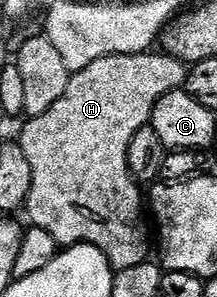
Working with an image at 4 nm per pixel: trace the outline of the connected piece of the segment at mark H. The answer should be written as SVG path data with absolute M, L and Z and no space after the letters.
M165 53L154 54L100 57L98 61L92 61L92 65L73 72L68 81L68 89L64 89L64 97L60 97L60 101L56 101L56 105L52 105L52 109L48 109L48 113L40 113L40 117L35 119L27 118L25 120L26 124L22 127L22 136L20 136L24 157L28 157L28 166L32 168L32 189L28 193L24 208L25 214L30 214L29 222L33 226L44 229L44 233L50 234L58 242L59 248L65 249L87 243L96 249L100 249L108 257L110 266L114 268L115 272L132 269L132 265L147 262L151 258L150 247L152 251L152 231L150 239L150 231L146 228L146 215L142 212L144 191L139 183L134 180L128 169L128 145L132 145L132 137L136 137L136 133L140 133L140 129L149 124L152 109L156 109L156 101L160 101L160 97L164 97L164 93L181 91L186 86L187 64L181 63L176 57Z

